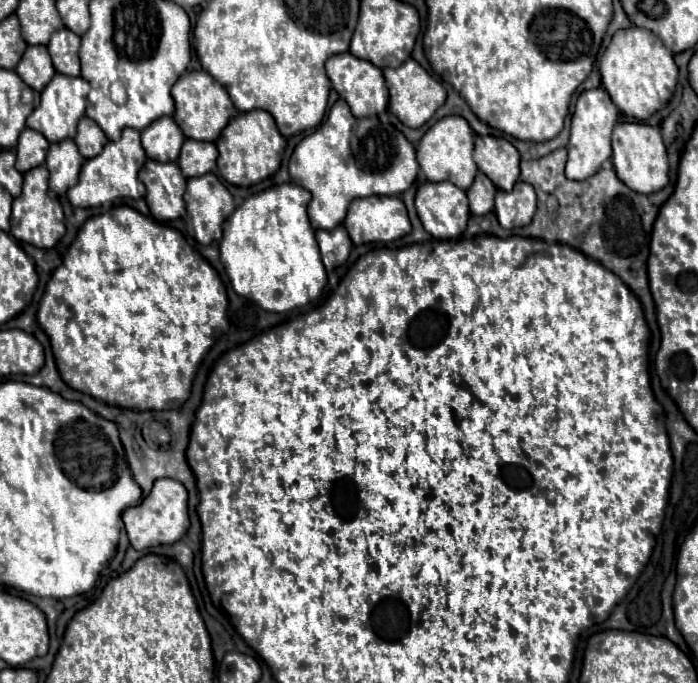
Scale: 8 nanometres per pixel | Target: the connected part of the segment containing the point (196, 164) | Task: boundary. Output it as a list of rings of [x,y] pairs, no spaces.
[[[187,139],[181,147],[181,155],[179,155],[177,163],[187,179],[197,177],[197,175],[205,175],[209,171],[215,171],[217,147],[215,147],[215,143]]]

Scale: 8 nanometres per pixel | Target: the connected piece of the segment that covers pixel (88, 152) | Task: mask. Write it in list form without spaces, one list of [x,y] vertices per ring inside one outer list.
[[[83,117],[81,123],[79,123],[79,129],[77,129],[75,143],[79,147],[79,153],[85,159],[91,159],[91,157],[97,157],[103,151],[107,137],[95,121],[91,121],[89,117]]]

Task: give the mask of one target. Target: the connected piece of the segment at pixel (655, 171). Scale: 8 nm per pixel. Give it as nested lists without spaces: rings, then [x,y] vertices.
[[[619,123],[613,129],[613,167],[617,177],[637,193],[655,193],[669,183],[669,161],[659,129],[645,123]]]

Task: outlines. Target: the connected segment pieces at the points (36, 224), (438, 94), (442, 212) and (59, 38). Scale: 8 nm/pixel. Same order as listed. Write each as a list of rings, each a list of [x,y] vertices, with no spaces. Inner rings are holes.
[[[35,167],[25,173],[23,193],[13,201],[13,223],[11,223],[11,235],[21,241],[35,245],[39,249],[51,249],[63,235],[65,235],[65,223],[63,223],[63,209],[57,199],[47,195],[49,183],[49,171],[47,167]]]
[[[407,59],[399,69],[383,69],[389,93],[391,93],[391,101],[389,101],[389,111],[407,127],[419,129],[421,125],[425,125],[431,115],[445,103],[447,93],[443,89],[443,85],[431,77],[415,59]]]
[[[425,181],[415,195],[415,207],[423,227],[441,241],[457,239],[469,221],[469,205],[463,189],[449,181]]]
[[[61,29],[61,31],[53,33],[47,49],[49,49],[53,67],[57,73],[79,75],[79,55],[77,55],[79,43],[81,43],[81,39],[69,29]]]

